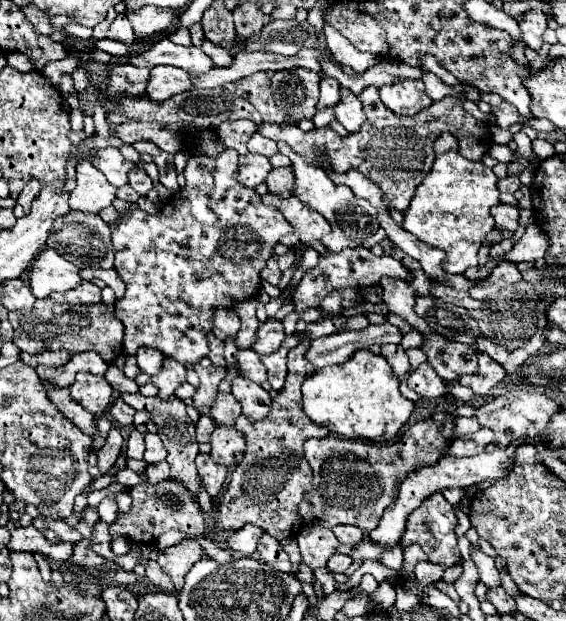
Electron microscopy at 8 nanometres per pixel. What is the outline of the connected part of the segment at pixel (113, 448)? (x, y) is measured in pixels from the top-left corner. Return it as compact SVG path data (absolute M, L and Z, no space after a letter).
M111 428L106 444L97 452L97 466L100 468L101 476L109 472L109 468L118 459L123 444L123 438L120 431L116 428Z

